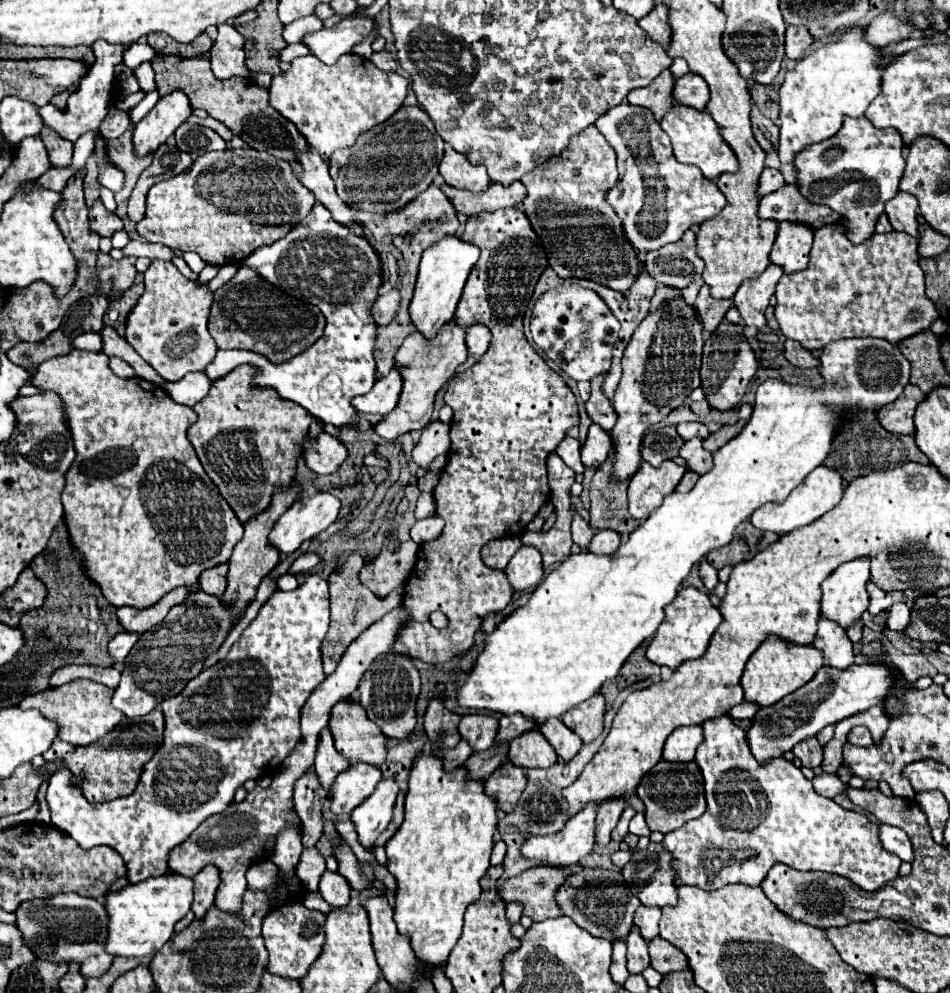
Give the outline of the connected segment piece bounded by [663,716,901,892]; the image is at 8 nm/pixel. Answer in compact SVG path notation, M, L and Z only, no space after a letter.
M719 716L703 724L705 740L697 748L695 762L705 780L707 810L701 818L687 822L683 828L669 832L663 848L673 856L677 882L697 886L701 890L717 890L731 882L761 886L767 872L775 864L787 864L801 872L829 872L851 880L865 892L877 892L889 880L897 878L901 860L887 852L879 840L879 826L871 824L863 814L845 810L833 800L813 792L813 784L789 760L771 760L767 768L759 766L747 748L745 732L733 724L731 716Z

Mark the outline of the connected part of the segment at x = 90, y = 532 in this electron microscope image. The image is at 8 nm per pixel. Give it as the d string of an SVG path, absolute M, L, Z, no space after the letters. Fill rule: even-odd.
M75 350L67 356L57 356L55 360L47 360L47 364L39 366L39 372L33 376L31 384L39 390L53 390L59 394L61 402L63 402L63 414L65 414L65 424L71 432L73 438L73 446L77 452L75 462L71 464L71 468L67 470L67 482L63 488L63 510L65 510L65 524L71 536L71 546L79 552L79 556L83 558L83 572L95 582L99 584L103 596L115 604L115 606L133 606L133 608L149 608L151 604L155 604L157 600L161 600L167 592L171 592L177 586L187 586L187 588L195 588L197 580L201 576L203 570L213 568L217 564L225 564L231 558L231 552L235 548L235 544L241 540L243 536L243 524L239 524L239 520L235 520L235 514L231 512L229 504L223 500L223 496L219 494L219 490L215 488L215 484L211 482L211 478L205 474L193 446L187 442L187 428L189 424L195 422L195 414L189 406L179 406L175 404L157 384L151 384L143 378L131 378L131 380L123 380L119 376L115 376L109 368L109 358L103 352L87 352L87 350ZM161 518L189 518L191 524L187 524L185 528L177 526L167 526L163 524L165 520Z

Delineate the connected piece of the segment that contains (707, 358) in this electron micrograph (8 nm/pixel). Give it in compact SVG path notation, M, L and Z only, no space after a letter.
M727 320L721 322L721 326L707 336L705 348L703 348L703 364L701 364L701 388L705 392L705 400L709 402L711 408L719 412L733 410L741 404L747 384L757 372L759 364L755 360L753 350L747 344L747 338L743 334L743 324L735 326Z

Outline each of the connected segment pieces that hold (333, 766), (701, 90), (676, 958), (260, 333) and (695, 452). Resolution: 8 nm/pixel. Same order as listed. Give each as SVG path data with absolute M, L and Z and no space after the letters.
M325 728L321 732L319 738L319 746L317 746L317 756L315 756L315 774L319 778L319 784L325 788L327 796L331 796L331 784L335 782L337 774L345 772L351 762L347 758L343 758L341 754L335 754L335 746L333 746L333 736L331 732Z
M689 72L683 78L675 80L673 98L675 98L675 102L679 102L683 106L703 110L707 104L707 84L703 84L701 76L695 76Z
M655 938L649 944L651 954L651 968L655 968L659 974L671 974L687 968L687 958L683 952L679 952L673 944L667 944L663 938Z
M241 266L237 274L221 286L221 310L209 316L209 332L217 348L237 348L263 354L273 364L291 360L323 336L325 316L317 306L303 302L269 284L253 268Z
M689 440L681 446L679 456L685 460L685 468L695 474L705 474L713 468L713 456L701 446L701 440Z

